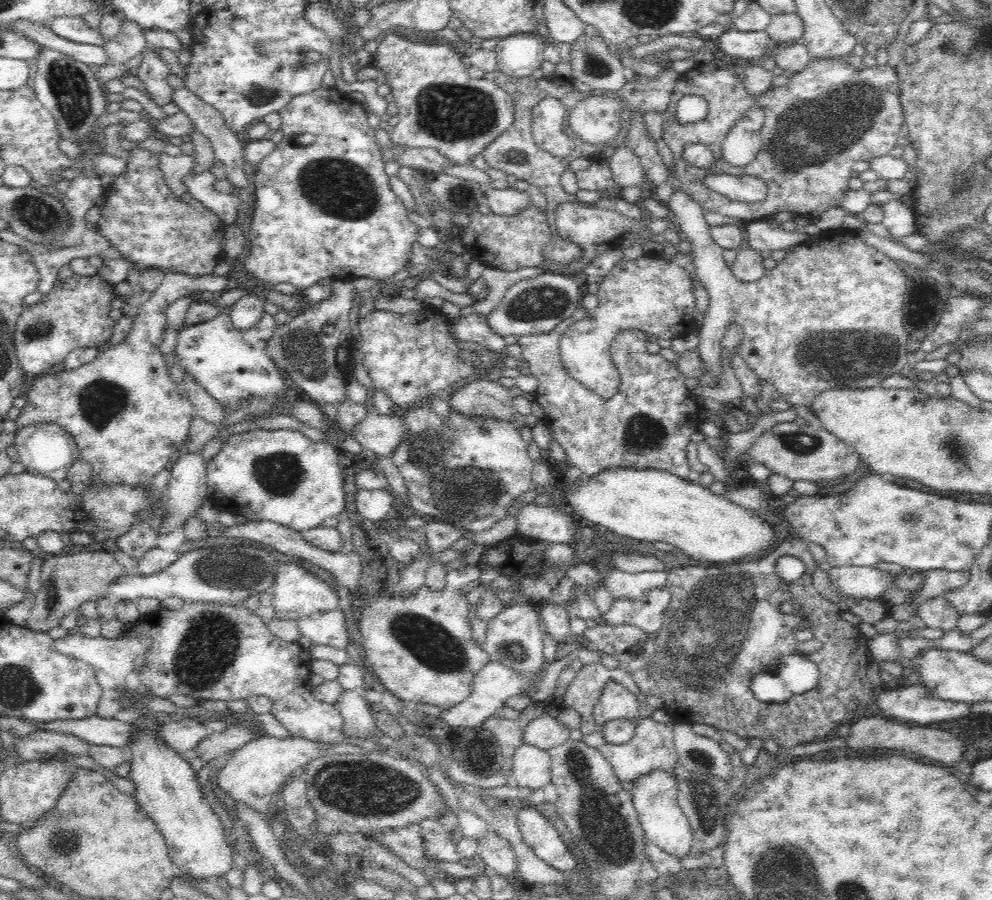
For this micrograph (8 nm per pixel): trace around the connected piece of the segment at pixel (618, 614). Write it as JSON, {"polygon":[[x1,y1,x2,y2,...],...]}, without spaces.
{"polygon":[[667,587,652,588,640,598,613,598,609,611,603,616,608,625,632,625,648,634,661,628,664,611,671,601]]}

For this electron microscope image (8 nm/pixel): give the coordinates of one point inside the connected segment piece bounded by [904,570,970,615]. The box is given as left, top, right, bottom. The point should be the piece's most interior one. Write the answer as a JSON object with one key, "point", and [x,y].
{"point":[934,583]}

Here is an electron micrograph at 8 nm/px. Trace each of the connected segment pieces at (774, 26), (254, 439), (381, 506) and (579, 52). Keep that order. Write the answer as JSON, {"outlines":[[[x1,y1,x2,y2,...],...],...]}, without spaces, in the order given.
{"outlines":[[[798,12,778,14,771,18,770,24,765,28,771,38,773,46,781,47,795,43,803,37,805,26]],[[256,429,253,431,232,435,223,443,220,452,206,465,208,500,212,501,220,509,239,512,239,514,244,516,244,518,247,518,248,521,272,521,276,524,291,528,292,530,298,532,320,526,326,519,339,516,341,512,345,510,345,507,350,503,349,501,345,500,344,473,338,461,338,456,340,453,341,450,336,445,330,444,326,439,312,440,299,430]],[[384,489,358,490,351,503,357,514,374,523,394,514,396,510,396,500]],[[591,34,582,35,576,42,571,44,572,51,569,58,573,70,573,79,579,80,582,84,588,84,590,88,603,90,605,94,616,95,617,92,627,83,630,72,608,49,608,45,600,36,594,37]]]}

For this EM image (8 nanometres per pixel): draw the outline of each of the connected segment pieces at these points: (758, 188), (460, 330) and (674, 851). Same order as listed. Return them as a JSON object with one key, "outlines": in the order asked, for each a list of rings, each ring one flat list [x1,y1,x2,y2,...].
{"outlines":[[[705,173,707,177,703,180,712,190,734,200,756,203,761,202,768,195,768,185,760,178,750,176,736,177,726,174]],[[472,313,450,321,453,321,452,336,458,341,476,343,496,353,505,353,508,344,502,335,490,328,486,315]],[[657,770,639,778,631,793,635,809,640,816,640,825,642,825,646,842,651,842,678,860,690,855,694,831,677,801,676,779,671,774]]]}

